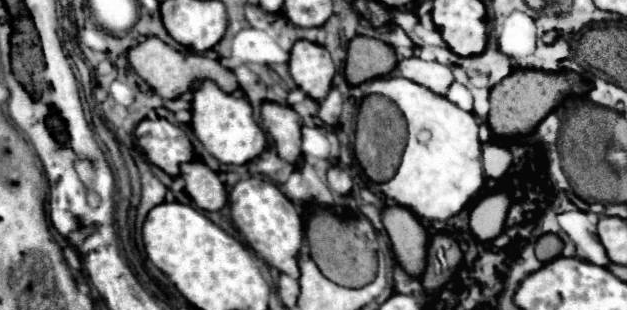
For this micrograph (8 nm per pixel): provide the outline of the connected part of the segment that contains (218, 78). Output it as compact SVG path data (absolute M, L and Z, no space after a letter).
M149 36L145 42L141 42L139 46L129 50L129 64L165 100L175 100L181 94L191 92L195 88L195 84L203 82L203 80L215 82L227 94L231 94L239 88L235 74L231 70L223 68L217 60L211 60L207 56L197 56L197 54L187 54L185 56L185 54L173 50L171 46L167 46L163 40L155 38L155 36Z

